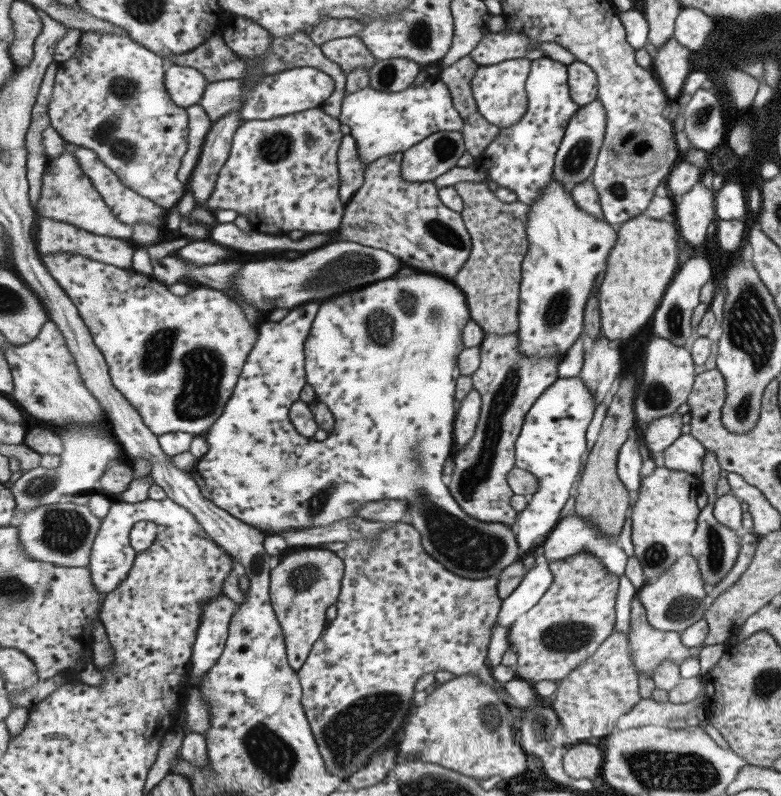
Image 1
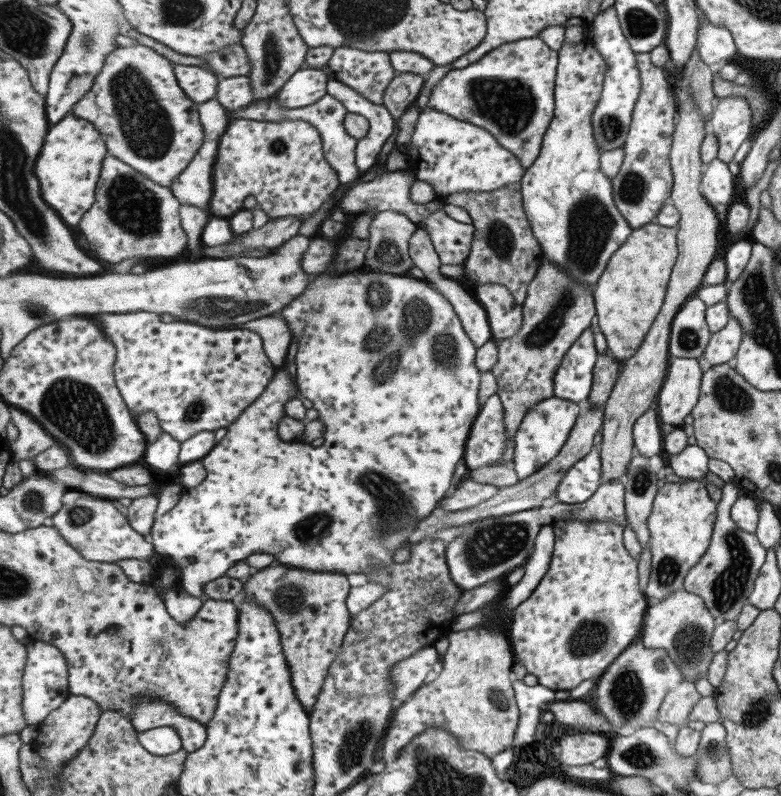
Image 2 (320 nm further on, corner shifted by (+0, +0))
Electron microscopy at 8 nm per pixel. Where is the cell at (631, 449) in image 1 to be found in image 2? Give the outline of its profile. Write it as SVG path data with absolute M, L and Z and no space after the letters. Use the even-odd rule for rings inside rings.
M654 404L647 413L637 419L634 427L635 448L645 458L658 456L661 450L664 450L664 434L661 432L659 408L658 404Z

